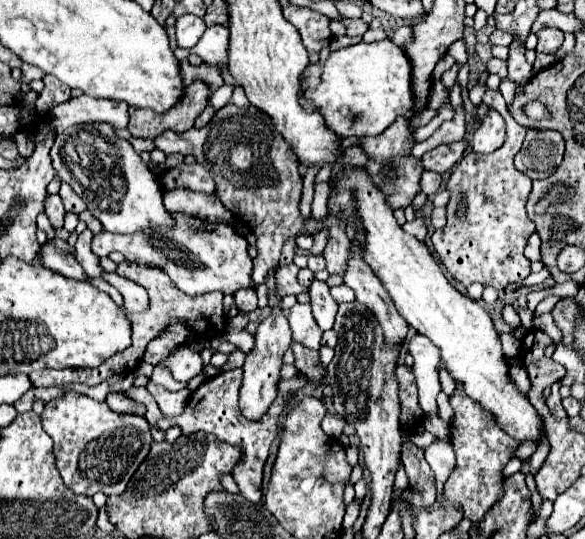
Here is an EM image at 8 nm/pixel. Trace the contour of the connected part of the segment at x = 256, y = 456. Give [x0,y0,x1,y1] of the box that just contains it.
[124,369,306,503]

